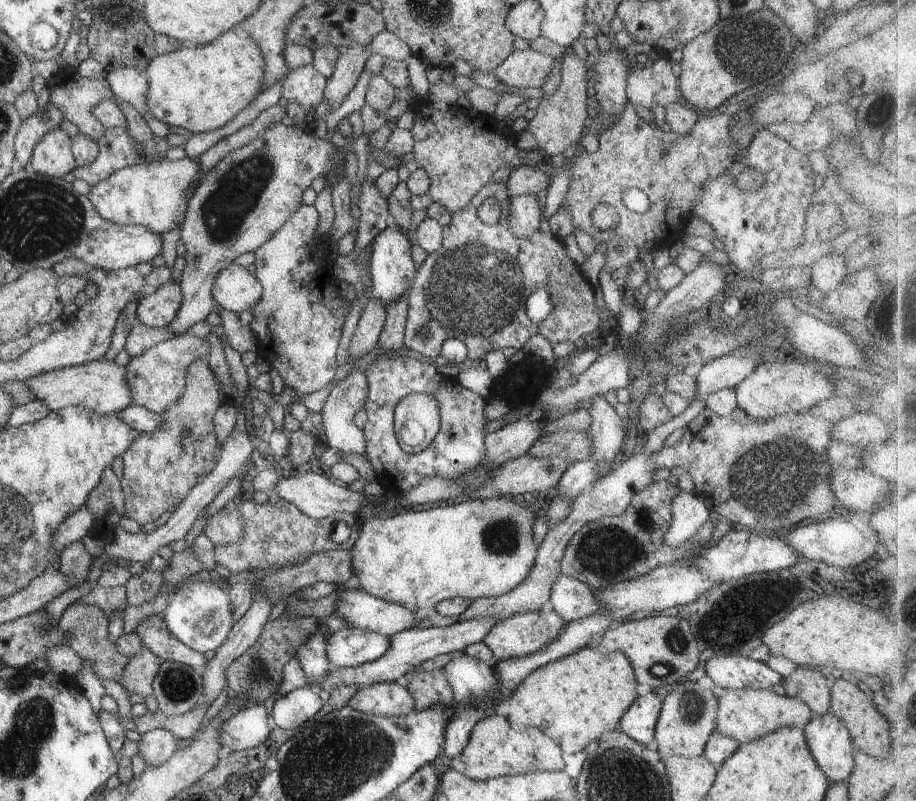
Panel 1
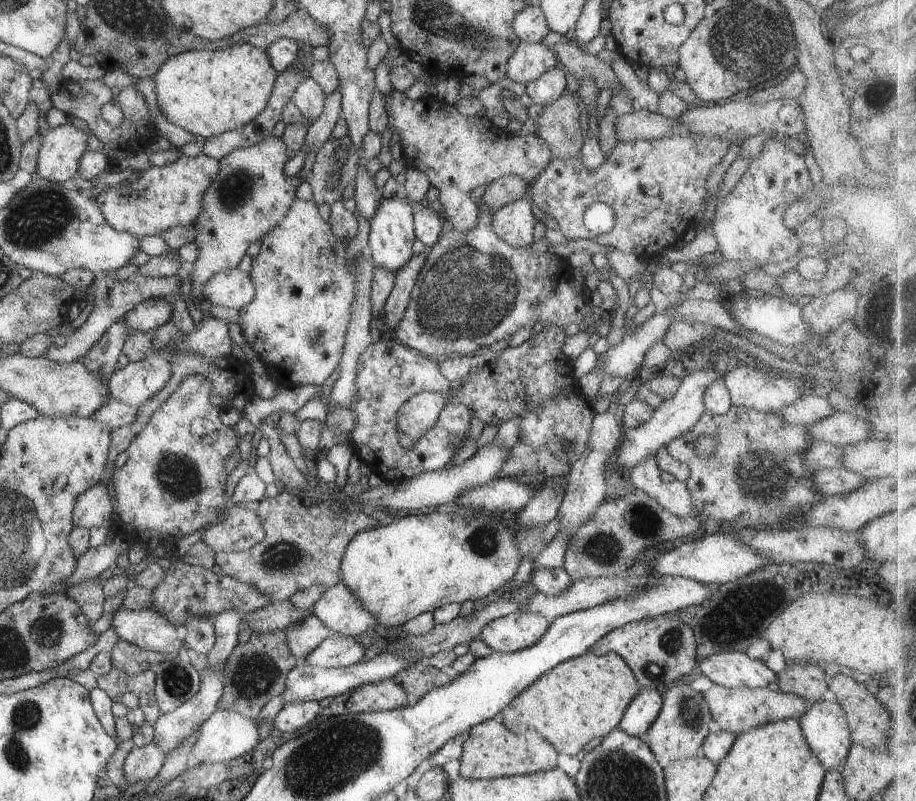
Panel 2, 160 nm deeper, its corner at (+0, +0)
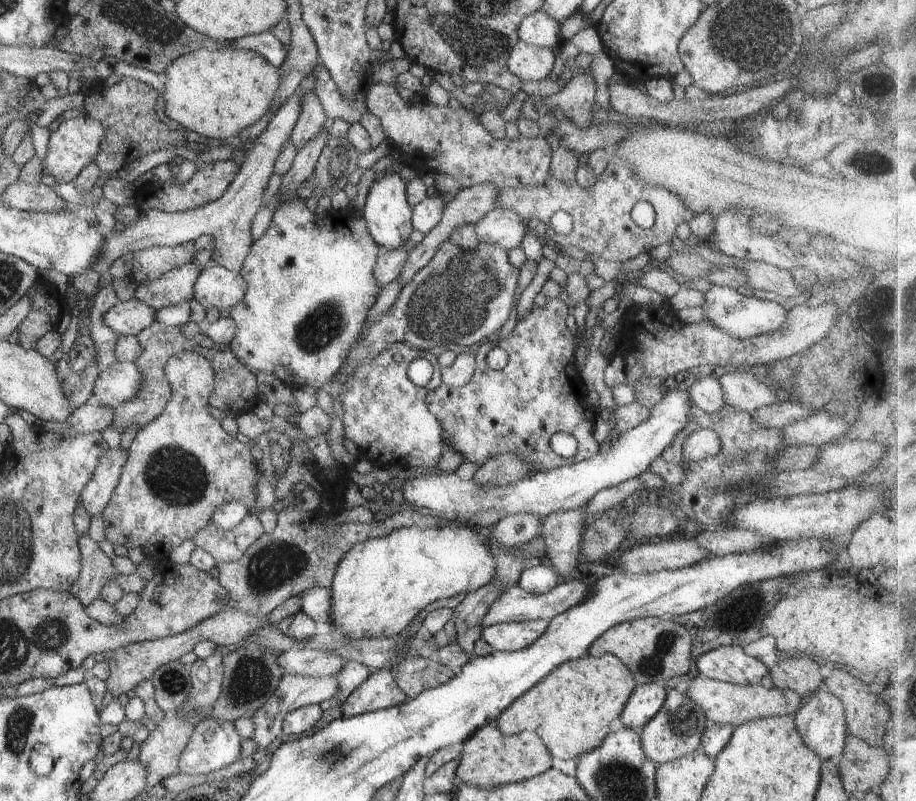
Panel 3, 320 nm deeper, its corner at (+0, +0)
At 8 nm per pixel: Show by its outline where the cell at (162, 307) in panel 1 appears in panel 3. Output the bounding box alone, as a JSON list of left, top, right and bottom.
[102,298,156,336]

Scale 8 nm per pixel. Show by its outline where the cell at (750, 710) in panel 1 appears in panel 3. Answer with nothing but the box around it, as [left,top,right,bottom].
[685,673,803,728]

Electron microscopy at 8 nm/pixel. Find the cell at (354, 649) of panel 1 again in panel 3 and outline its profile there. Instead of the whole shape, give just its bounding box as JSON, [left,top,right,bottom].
[277,649,345,677]

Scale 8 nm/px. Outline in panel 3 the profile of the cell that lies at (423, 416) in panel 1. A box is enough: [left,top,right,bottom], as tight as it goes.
[426,297,600,473]

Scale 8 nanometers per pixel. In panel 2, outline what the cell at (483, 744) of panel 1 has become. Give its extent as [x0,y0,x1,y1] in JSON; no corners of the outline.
[459,718,557,779]

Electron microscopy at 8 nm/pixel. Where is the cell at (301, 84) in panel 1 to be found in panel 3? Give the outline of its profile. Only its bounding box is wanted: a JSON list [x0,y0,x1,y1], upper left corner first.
[289,92,331,151]

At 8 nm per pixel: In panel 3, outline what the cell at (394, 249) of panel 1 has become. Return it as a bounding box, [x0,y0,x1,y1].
[362,164,415,249]

